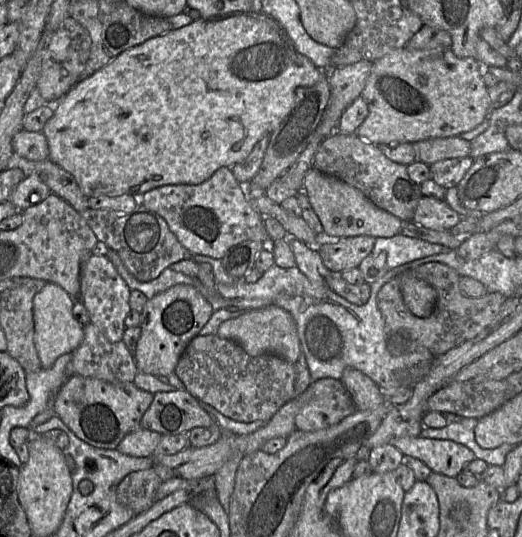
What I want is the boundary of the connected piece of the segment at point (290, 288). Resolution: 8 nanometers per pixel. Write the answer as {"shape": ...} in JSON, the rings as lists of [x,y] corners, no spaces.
{"shape":[[[415,260],[389,269],[381,279],[369,284],[370,298],[366,304],[360,306],[350,303],[328,286],[311,282],[297,266],[281,268],[274,264],[255,283],[247,283],[245,279],[239,279],[233,285],[216,284],[216,290],[226,299],[268,299],[273,305],[289,312],[296,323],[312,381],[321,378],[340,380],[346,368],[354,368],[371,378],[388,402],[389,397],[399,387],[410,387],[410,368],[429,365],[435,356],[428,350],[418,350],[400,356],[390,354],[386,347],[384,319],[377,306],[377,295],[379,290],[393,278],[422,264],[425,263],[417,264]]]}

